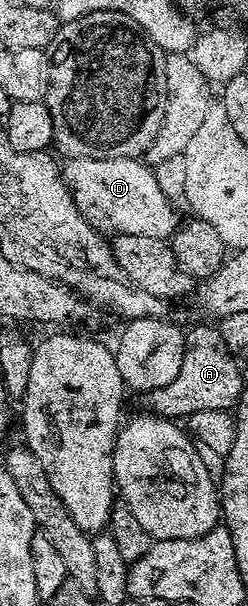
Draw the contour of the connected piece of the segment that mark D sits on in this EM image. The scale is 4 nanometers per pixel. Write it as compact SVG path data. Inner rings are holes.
M68 158L61 167L63 181L75 199L75 205L88 223L96 229L108 227L111 233L136 235L137 237L157 237L170 240L179 230L181 220L175 212L176 204L157 185L154 170L139 159L73 159Z

